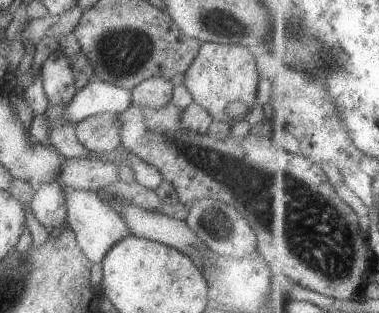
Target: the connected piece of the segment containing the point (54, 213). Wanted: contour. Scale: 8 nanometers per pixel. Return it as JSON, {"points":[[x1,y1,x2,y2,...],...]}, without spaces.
{"points":[[57,183,33,188,32,200,28,203,32,215,46,230,65,225,66,205,64,193]]}

